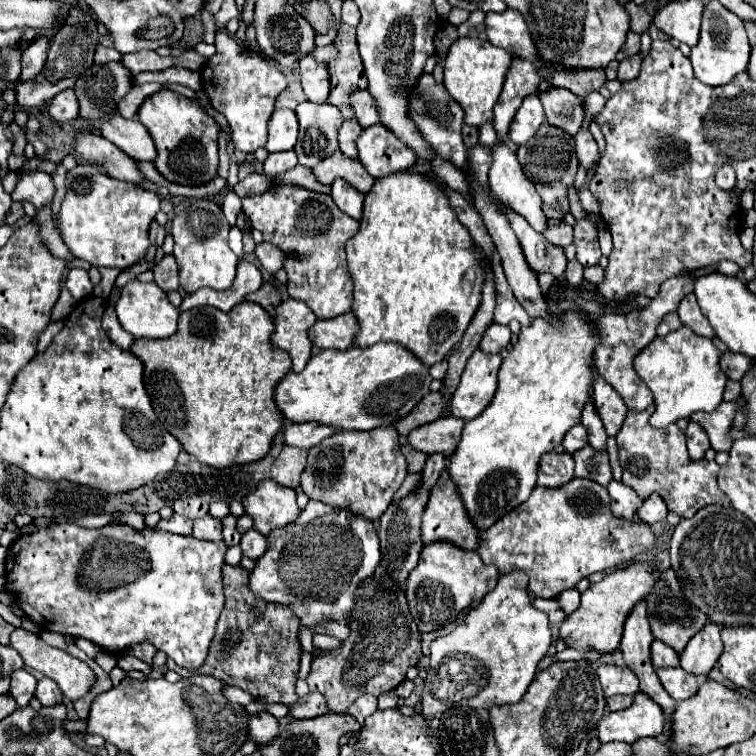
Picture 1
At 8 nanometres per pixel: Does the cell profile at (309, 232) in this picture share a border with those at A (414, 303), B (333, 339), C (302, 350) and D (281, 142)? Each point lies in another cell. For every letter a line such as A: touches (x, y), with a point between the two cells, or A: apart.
A: touches (347, 265)
B: touches (334, 316)
C: touches (307, 305)
D: apart

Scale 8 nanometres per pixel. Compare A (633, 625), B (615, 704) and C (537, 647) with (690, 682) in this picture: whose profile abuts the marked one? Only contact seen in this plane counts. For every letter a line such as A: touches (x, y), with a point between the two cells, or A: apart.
A: touches (663, 686)
B: apart
C: apart

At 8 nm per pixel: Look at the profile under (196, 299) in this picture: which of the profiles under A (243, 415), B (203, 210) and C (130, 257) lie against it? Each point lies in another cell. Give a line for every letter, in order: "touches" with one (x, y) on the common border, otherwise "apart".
A: touches (214, 306)
B: touches (217, 289)
C: apart

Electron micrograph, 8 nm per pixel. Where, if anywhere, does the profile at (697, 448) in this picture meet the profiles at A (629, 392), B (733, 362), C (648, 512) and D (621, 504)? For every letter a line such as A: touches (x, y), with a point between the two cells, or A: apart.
A: apart
B: apart
C: apart
D: apart

